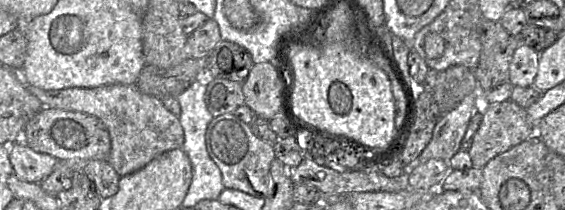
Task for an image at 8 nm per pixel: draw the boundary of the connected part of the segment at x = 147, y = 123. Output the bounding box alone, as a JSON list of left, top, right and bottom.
[27,84,184,176]

